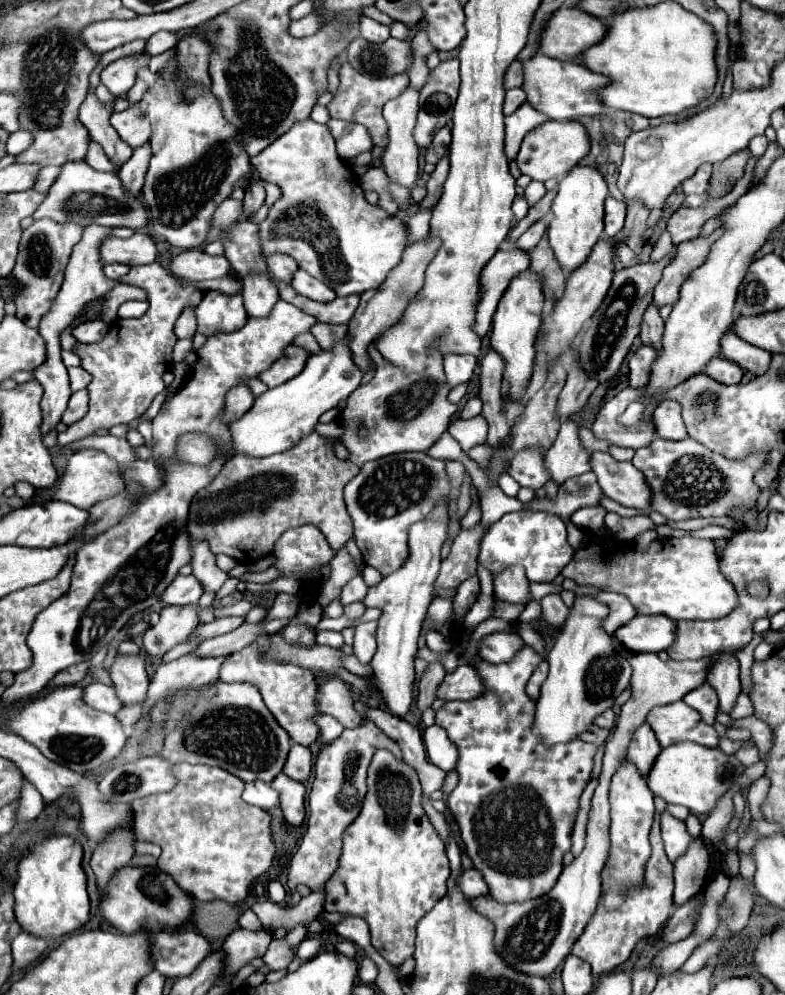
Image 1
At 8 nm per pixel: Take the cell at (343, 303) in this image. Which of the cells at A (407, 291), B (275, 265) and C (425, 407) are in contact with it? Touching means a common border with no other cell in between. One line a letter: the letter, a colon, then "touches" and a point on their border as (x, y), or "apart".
A: touches (355, 310)
B: touches (283, 284)
C: apart

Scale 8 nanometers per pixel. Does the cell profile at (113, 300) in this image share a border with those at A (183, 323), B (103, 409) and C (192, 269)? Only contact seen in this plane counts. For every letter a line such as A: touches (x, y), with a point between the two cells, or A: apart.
A: apart
B: touches (134, 286)
C: apart

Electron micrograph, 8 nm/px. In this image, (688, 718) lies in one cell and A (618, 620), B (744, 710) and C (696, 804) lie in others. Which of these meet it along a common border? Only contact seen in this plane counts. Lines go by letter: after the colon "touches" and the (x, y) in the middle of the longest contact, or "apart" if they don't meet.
A: apart
B: apart
C: touches (691, 742)

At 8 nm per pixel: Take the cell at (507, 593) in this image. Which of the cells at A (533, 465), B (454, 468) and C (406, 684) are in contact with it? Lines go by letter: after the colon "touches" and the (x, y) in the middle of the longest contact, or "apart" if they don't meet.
A: apart
B: apart
C: apart

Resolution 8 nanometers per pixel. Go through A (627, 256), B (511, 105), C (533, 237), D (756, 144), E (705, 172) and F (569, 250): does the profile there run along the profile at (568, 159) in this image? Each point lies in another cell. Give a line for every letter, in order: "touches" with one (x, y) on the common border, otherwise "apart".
A: apart
B: apart
C: apart
D: apart
E: apart
F: touches (568, 172)

